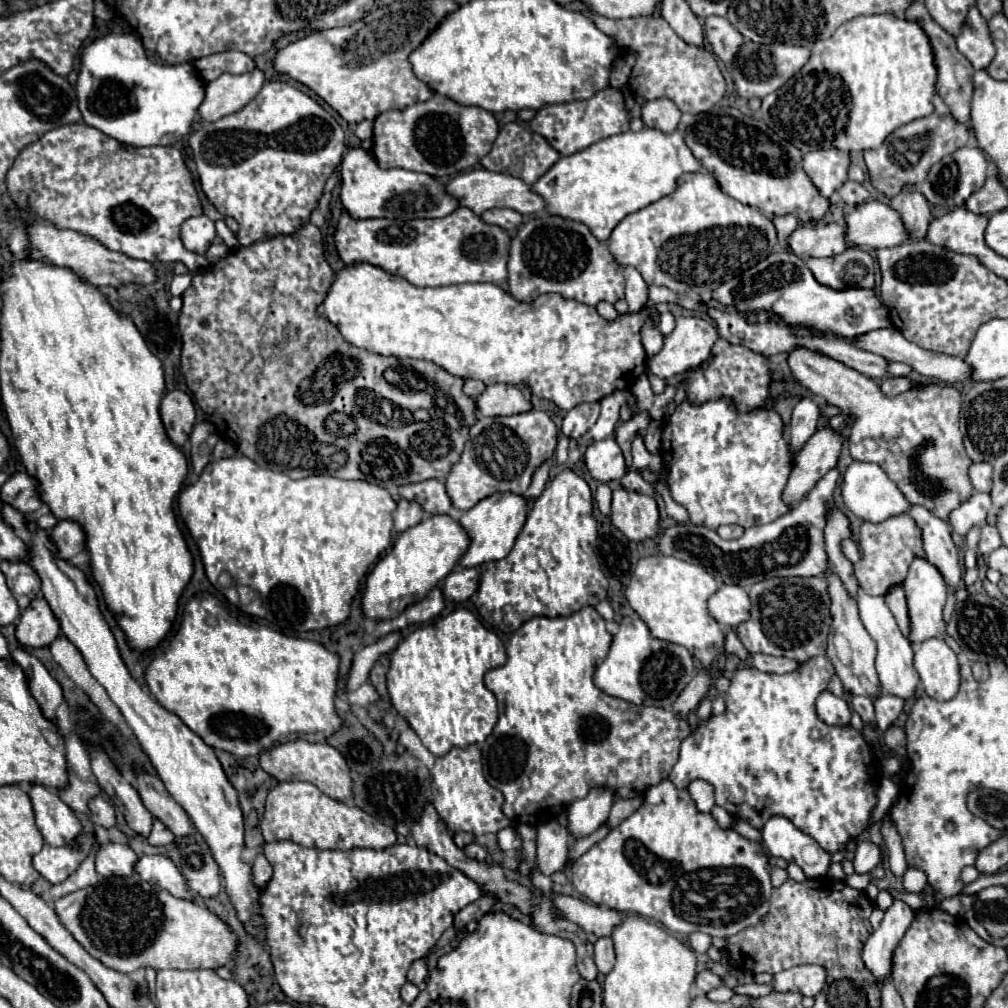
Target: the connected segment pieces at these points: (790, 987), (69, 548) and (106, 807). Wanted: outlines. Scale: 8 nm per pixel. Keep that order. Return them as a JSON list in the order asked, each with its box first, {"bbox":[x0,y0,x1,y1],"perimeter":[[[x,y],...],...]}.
[{"bbox":[771,966,825,996],"perimeter":[[[793,966],[789,970],[773,974],[771,986],[775,992],[799,992],[803,996],[815,996],[825,986],[825,968]]]},{"bbox":[49,520,85,560],"perimeter":[[[59,520],[55,528],[49,532],[49,540],[53,542],[61,560],[71,560],[71,556],[83,552],[85,548],[83,528],[71,520]]]},{"bbox":[89,796,115,828],"perimeter":[[[101,796],[89,800],[89,810],[91,810],[91,820],[103,828],[113,828],[115,826],[115,808],[103,800]]]}]

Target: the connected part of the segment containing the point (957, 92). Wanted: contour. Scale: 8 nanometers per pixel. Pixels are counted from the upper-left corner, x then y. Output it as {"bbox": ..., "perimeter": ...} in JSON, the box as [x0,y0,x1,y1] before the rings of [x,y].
{"bbox":[905,2,973,128],"perimeter":[[[915,2],[909,6],[909,10],[905,12],[905,18],[915,18],[923,24],[923,30],[929,34],[933,52],[935,52],[935,64],[937,64],[937,94],[943,98],[943,102],[949,106],[951,114],[955,116],[957,122],[965,124],[967,128],[971,128],[971,92],[973,92],[973,66],[971,62],[955,48],[955,38],[951,34],[947,34],[943,28],[939,28],[939,24],[935,24],[929,16],[929,12],[925,10],[923,2]]]}

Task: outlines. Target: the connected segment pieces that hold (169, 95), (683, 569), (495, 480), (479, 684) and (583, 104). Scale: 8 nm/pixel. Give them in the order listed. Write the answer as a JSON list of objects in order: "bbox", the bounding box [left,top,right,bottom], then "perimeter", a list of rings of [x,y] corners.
[{"bbox":[75,20,203,146],"perimeter":[[[115,20],[109,22],[109,32],[101,38],[91,40],[81,50],[81,68],[75,84],[79,110],[87,126],[101,130],[103,134],[131,146],[169,146],[175,140],[181,140],[189,134],[191,124],[195,120],[197,108],[203,100],[203,80],[195,76],[191,64],[160,65],[149,62],[145,56],[143,44],[135,32],[127,32]]]},{"bbox":[625,556,723,666],"perimeter":[[[649,556],[637,562],[625,598],[649,626],[651,636],[685,646],[703,666],[711,666],[723,652],[723,632],[707,612],[707,598],[717,592],[715,578],[697,564],[687,564],[673,556]]]},{"bbox":[445,408,557,512],"perimeter":[[[539,408],[515,416],[477,418],[477,422],[469,428],[463,456],[451,466],[451,472],[445,478],[445,488],[453,506],[465,512],[497,490],[523,494],[531,484],[535,468],[553,454],[555,446],[557,426]]]},{"bbox":[387,608,507,756],"perimeter":[[[457,608],[445,616],[435,618],[433,624],[413,630],[397,644],[391,654],[391,666],[387,670],[387,688],[391,680],[391,704],[401,716],[407,718],[411,728],[421,738],[423,746],[435,756],[445,756],[453,746],[465,748],[469,744],[483,744],[497,724],[499,716],[497,700],[485,688],[483,676],[487,670],[503,666],[505,658],[507,654],[501,638],[495,632],[487,630],[469,610]]]},{"bbox":[529,86,629,156],"perimeter":[[[607,86],[605,90],[597,92],[589,100],[575,100],[575,102],[567,102],[567,104],[543,106],[537,112],[537,116],[529,122],[529,128],[533,132],[543,134],[547,138],[547,142],[561,156],[569,156],[569,154],[575,154],[603,138],[627,132],[629,130],[629,114],[625,112],[621,90]]]}]

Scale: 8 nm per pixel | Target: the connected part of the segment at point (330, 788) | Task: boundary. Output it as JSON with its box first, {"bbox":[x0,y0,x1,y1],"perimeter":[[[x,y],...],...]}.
{"bbox":[259,740,351,804],"perimeter":[[[293,740],[281,746],[275,746],[273,750],[267,750],[259,756],[261,768],[275,776],[279,782],[283,780],[303,780],[315,784],[323,794],[331,796],[333,800],[351,804],[351,770],[341,756],[341,752],[329,744],[311,744],[307,740]]]}

